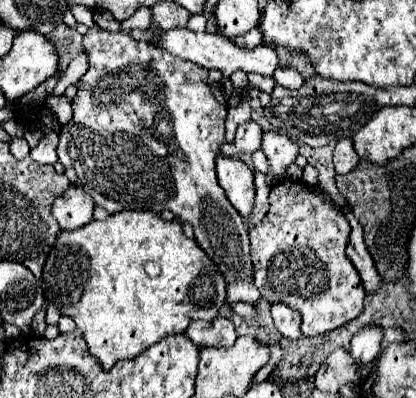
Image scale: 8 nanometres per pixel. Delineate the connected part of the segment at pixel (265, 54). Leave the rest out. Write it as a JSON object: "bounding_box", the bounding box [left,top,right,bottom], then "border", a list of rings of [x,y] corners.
{"bounding_box":[152,28,278,76],"border":[[[174,28],[174,30],[168,30],[168,32],[160,32],[160,36],[156,36],[156,40],[152,40],[152,46],[162,48],[164,52],[168,52],[172,56],[180,56],[184,60],[196,62],[198,66],[218,68],[218,70],[224,72],[224,76],[230,76],[234,70],[272,76],[274,70],[278,68],[278,54],[272,46],[260,44],[254,50],[242,50],[226,38],[220,38],[216,34],[210,34],[210,32],[192,32],[188,28]]]}

